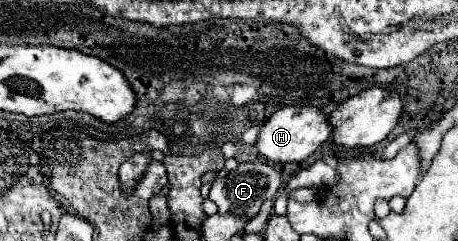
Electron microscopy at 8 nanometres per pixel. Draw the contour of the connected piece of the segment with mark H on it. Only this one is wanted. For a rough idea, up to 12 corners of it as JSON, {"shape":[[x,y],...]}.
{"shape":[[283,106],[261,126],[257,150],[303,162],[329,140],[313,106]]}

